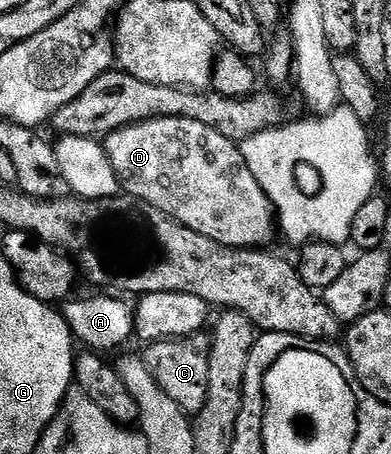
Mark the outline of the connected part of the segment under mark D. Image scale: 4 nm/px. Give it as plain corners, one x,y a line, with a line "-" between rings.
157,117
112,131
104,139
104,148
118,176
119,186
129,196
156,207
176,223
233,249
265,250
273,243
274,233
276,237
274,205
268,195
264,195
260,183
256,183
256,175
248,171
241,148
224,139
220,131
212,131
212,127
196,123
196,119

